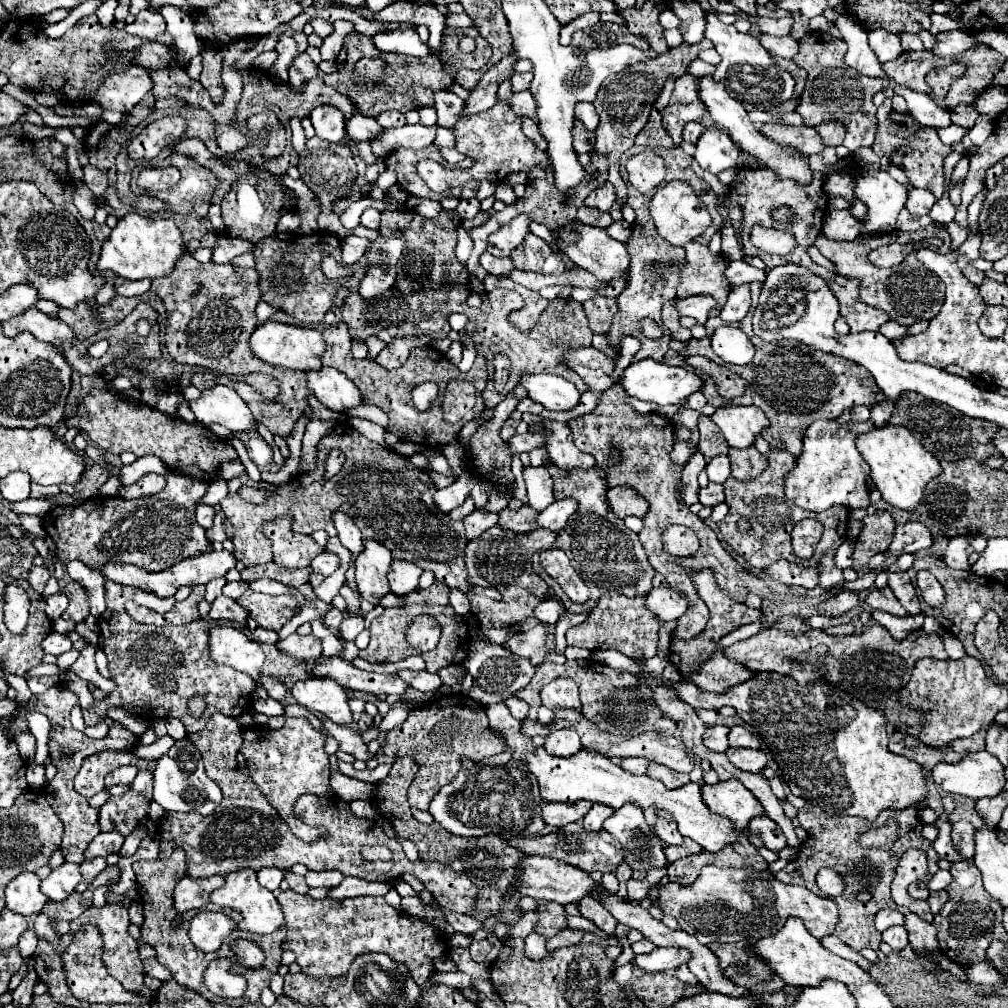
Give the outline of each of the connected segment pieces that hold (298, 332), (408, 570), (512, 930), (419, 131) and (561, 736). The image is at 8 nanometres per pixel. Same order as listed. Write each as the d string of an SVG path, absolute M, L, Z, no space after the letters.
M266 322L258 326L250 338L252 352L266 364L284 368L284 370L296 370L296 372L310 372L310 370L320 370L322 362L322 334L314 328L302 328L302 326L290 326L290 324L280 324L280 322Z
M392 562L390 574L388 574L388 582L390 582L390 590L398 596L406 596L408 592L418 588L418 578L420 578L422 570L418 566L414 566L412 562Z
M530 910L530 912L526 912L514 926L496 924L493 933L496 934L498 938L506 938L506 936L522 936L522 938L526 938L530 932L534 932L536 920L538 920L538 912L536 912L536 910Z
M406 124L400 128L382 128L378 138L370 140L370 146L376 158L384 158L386 152L396 148L424 148L432 144L434 138L436 138L436 126Z
M564 728L564 730L550 734L546 738L544 748L546 748L546 752L550 752L554 756L570 756L570 754L576 754L582 748L582 744L580 744L578 732L574 728Z

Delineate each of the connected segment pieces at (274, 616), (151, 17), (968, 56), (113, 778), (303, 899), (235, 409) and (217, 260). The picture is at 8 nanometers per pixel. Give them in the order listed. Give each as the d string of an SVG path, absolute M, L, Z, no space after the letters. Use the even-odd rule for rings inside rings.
M252 590L242 594L236 602L244 606L250 618L254 618L262 628L276 632L292 618L292 610L298 606L292 596L268 596Z
M142 10L136 16L136 20L126 26L128 34L142 36L142 38L148 38L148 40L156 40L156 36L164 30L166 30L166 20L162 18L162 14L150 12L150 10Z
M978 44L976 48L966 50L959 57L966 66L966 72L952 84L942 108L956 107L960 102L974 102L974 98L992 86L994 74L1002 68L1006 58L986 44Z
M120 766L116 770L112 770L110 774L106 774L104 778L104 786L112 788L116 784L132 784L132 780L136 778L138 768L136 766Z
M286 890L278 896L278 904L282 906L284 918L286 918L286 928L288 928L288 936L286 936L286 946L282 946L284 950L292 950L296 954L296 962L300 964L302 972L306 976L340 976L348 972L350 962L364 952L384 952L388 954L392 960L396 962L404 962L412 974L412 978L422 986L428 976L432 976L434 972L434 960L440 956L448 954L448 946L444 936L440 936L438 928L422 918L416 916L408 916L392 906L388 906L384 902L384 898L380 896L358 896L358 898L348 898L342 902L332 902L328 898L324 900L316 900L308 894L296 894L294 890Z
M216 384L214 388L204 390L198 400L188 402L188 406L194 412L196 422L200 422L204 426L210 426L216 422L232 432L256 430L256 420L254 420L250 408L228 386Z
M220 234L216 246L212 248L212 262L214 264L228 264L234 256L244 254L244 252L252 252L254 244L252 242L242 242L238 238L228 238L224 234Z

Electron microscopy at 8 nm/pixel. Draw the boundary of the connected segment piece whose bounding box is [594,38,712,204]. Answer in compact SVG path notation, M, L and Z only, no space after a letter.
M706 38L700 40L698 44L682 42L680 46L670 48L660 58L652 58L650 62L636 62L634 66L630 66L630 100L596 100L594 102L594 106L600 114L600 126L598 126L598 134L596 134L594 152L608 160L608 182L616 186L616 194L620 196L620 204L626 204L626 184L618 172L620 156L634 144L636 134L646 126L654 98L658 98L658 94L662 90L662 80L666 80L668 76L676 76L676 78L682 76L686 72L688 62L694 60L696 54L700 50L706 50L706 48L712 48L712 42Z

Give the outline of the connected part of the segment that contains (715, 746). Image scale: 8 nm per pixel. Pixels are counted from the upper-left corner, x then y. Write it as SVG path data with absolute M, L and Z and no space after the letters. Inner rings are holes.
M716 724L716 726L710 726L704 734L704 746L712 752L726 752L728 750L728 730L726 726L722 724Z

